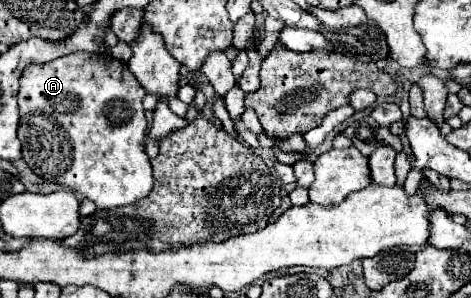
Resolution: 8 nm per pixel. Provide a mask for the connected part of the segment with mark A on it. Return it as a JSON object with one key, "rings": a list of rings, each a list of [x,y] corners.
{"rings":[[[75,51],[71,55],[59,57],[55,61],[49,63],[31,63],[27,65],[27,69],[23,69],[21,73],[21,89],[19,89],[19,111],[21,111],[21,121],[19,121],[19,139],[23,143],[23,159],[25,163],[43,179],[57,181],[59,185],[69,187],[71,191],[81,193],[83,197],[91,199],[95,203],[97,209],[113,209],[113,207],[121,207],[121,205],[131,205],[143,197],[147,197],[147,193],[151,193],[153,189],[153,167],[149,163],[149,157],[145,153],[145,129],[147,129],[147,121],[145,121],[145,109],[141,105],[145,97],[145,89],[139,85],[139,81],[135,81],[135,75],[127,69],[125,63],[117,61],[117,59],[101,59],[95,57],[87,51]]]}

